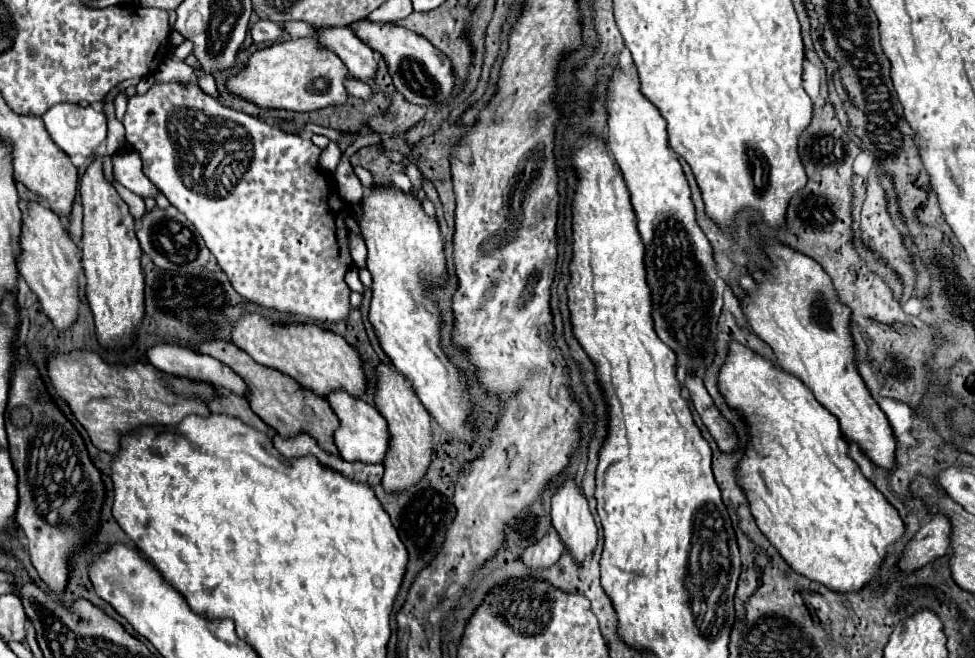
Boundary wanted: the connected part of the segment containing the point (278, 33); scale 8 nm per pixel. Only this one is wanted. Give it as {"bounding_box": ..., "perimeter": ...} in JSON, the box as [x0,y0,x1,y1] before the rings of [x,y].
{"bounding_box":[251,20,287,44],"perimeter":[[[259,20],[257,24],[251,26],[251,36],[257,44],[261,42],[281,42],[287,34],[283,30],[281,24],[275,24],[275,22],[269,22],[269,20]]]}

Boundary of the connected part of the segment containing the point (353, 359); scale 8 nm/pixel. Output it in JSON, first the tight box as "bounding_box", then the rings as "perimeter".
{"bounding_box":[233,314,367,400],"perimeter":[[[245,314],[241,324],[233,330],[233,344],[241,346],[255,362],[275,368],[291,376],[301,388],[327,398],[335,390],[343,390],[355,400],[365,394],[367,374],[365,362],[357,348],[353,348],[343,336],[329,330],[321,330],[315,324],[305,326],[279,326],[261,318],[259,314]]]}

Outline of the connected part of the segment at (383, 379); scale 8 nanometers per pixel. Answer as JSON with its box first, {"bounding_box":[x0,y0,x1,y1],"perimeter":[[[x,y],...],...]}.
{"bounding_box":[375,364,433,494],"perimeter":[[[381,364],[377,368],[377,396],[375,406],[385,416],[389,424],[389,434],[393,436],[393,444],[389,446],[389,456],[385,458],[385,476],[383,488],[387,494],[409,490],[413,484],[421,482],[431,466],[433,456],[433,432],[431,432],[431,416],[415,396],[415,392],[407,386],[405,376],[397,370]]]}

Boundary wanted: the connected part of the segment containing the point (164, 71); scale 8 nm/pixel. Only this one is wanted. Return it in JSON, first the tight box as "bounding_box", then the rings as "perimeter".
{"bounding_box":[155,60,197,84],"perimeter":[[[165,60],[161,64],[161,68],[157,68],[155,72],[155,82],[157,84],[169,84],[169,82],[177,82],[177,84],[197,84],[197,74],[195,68],[187,66],[181,60]]]}

